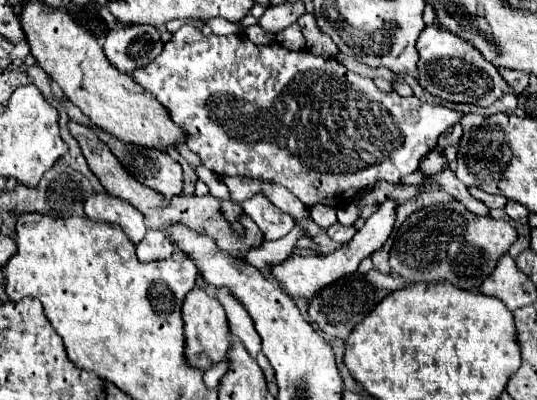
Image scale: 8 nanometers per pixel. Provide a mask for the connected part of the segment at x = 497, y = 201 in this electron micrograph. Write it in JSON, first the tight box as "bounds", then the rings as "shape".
{"bounds":[469,187,507,209],"shape":[[[471,187],[471,189],[469,189],[469,193],[471,193],[475,199],[483,201],[489,209],[497,209],[497,207],[501,207],[501,209],[503,209],[503,205],[507,203],[507,199],[505,199],[505,197],[501,197],[501,195],[489,195],[489,193],[485,193],[485,191],[477,189],[477,187]]]}

